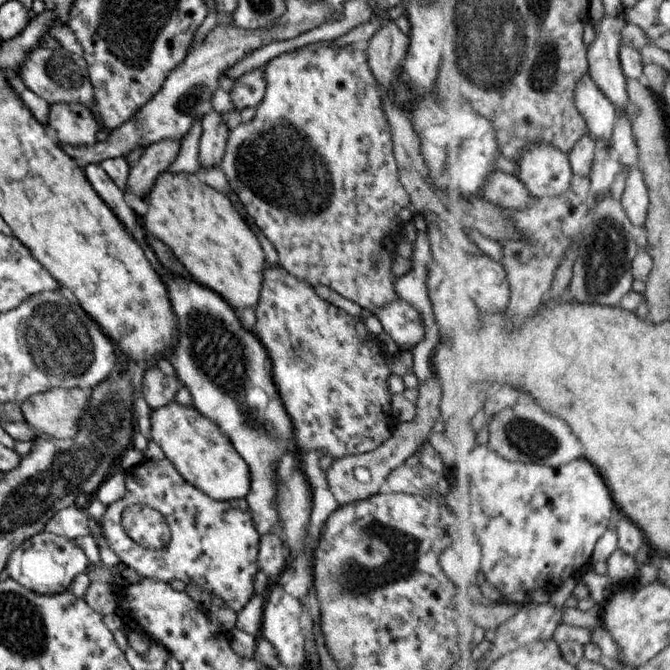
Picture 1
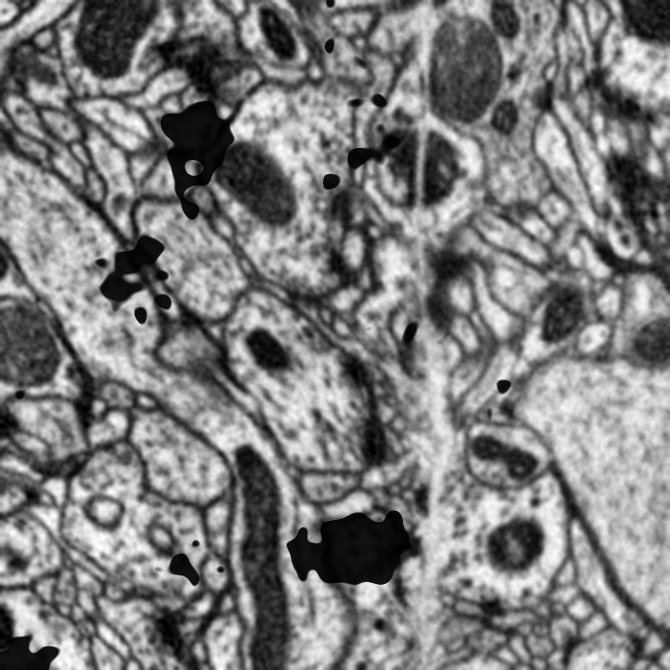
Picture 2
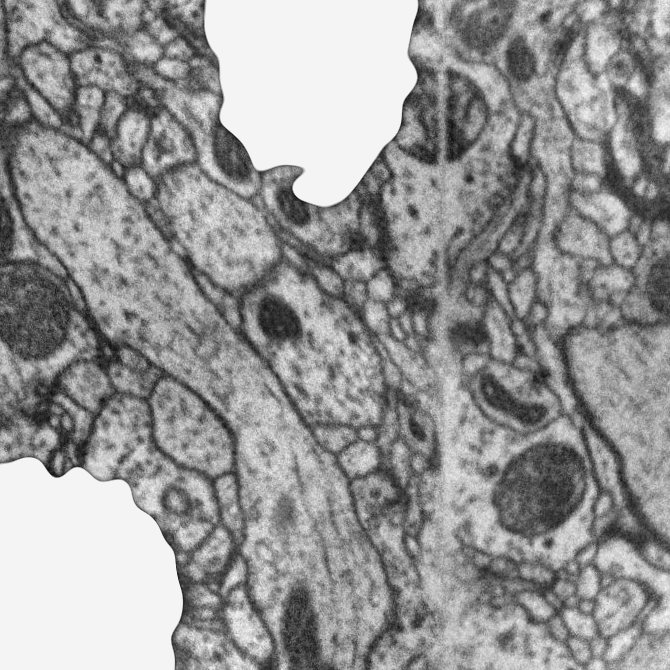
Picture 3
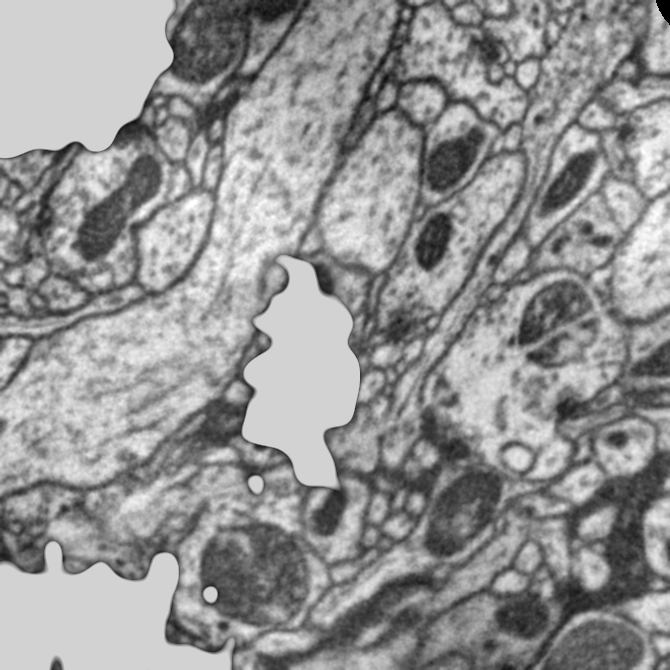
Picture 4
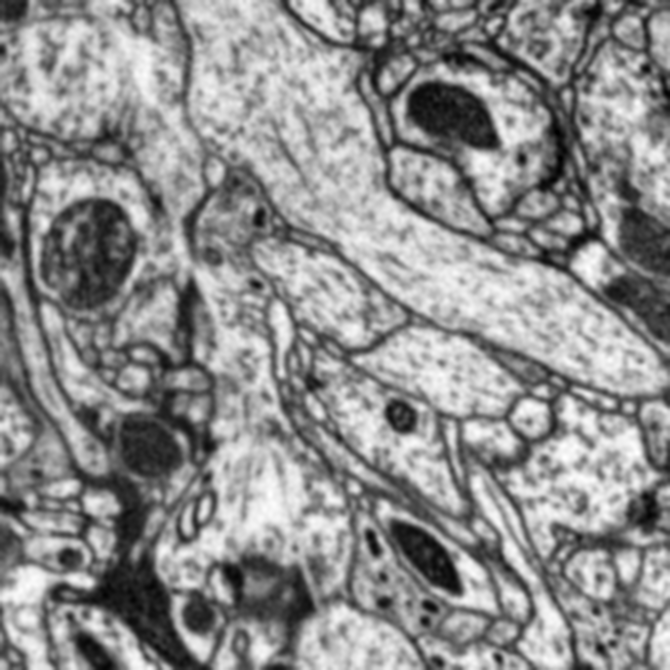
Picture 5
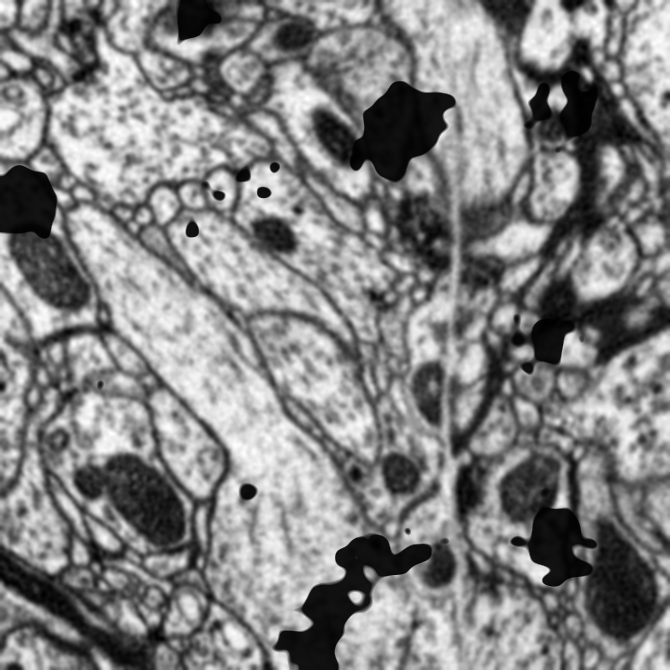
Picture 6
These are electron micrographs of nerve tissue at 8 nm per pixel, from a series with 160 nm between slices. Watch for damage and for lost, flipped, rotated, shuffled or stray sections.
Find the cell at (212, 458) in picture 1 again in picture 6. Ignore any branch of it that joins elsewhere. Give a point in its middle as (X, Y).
(193, 457)

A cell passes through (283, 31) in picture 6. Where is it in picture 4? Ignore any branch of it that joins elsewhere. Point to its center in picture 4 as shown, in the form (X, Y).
(625, 205)

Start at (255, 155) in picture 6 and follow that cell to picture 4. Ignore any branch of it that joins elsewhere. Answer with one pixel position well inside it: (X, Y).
(456, 56)

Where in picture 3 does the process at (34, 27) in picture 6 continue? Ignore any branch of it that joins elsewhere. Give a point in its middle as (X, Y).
(45, 70)

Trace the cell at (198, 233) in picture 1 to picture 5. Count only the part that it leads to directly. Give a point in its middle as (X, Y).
(442, 367)

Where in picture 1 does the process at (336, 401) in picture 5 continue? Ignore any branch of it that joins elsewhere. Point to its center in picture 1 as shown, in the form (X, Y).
(315, 170)

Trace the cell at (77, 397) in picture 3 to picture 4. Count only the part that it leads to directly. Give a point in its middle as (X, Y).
(173, 137)

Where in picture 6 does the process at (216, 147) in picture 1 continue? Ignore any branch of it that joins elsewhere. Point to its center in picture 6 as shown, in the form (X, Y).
(162, 201)

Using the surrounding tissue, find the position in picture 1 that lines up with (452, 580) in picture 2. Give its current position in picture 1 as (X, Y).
(491, 570)

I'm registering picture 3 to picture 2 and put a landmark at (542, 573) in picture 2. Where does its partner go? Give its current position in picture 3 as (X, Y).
(563, 515)

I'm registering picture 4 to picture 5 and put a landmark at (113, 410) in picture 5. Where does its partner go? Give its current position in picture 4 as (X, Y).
(409, 560)

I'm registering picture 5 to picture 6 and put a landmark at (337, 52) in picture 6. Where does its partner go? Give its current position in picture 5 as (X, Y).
(431, 605)

